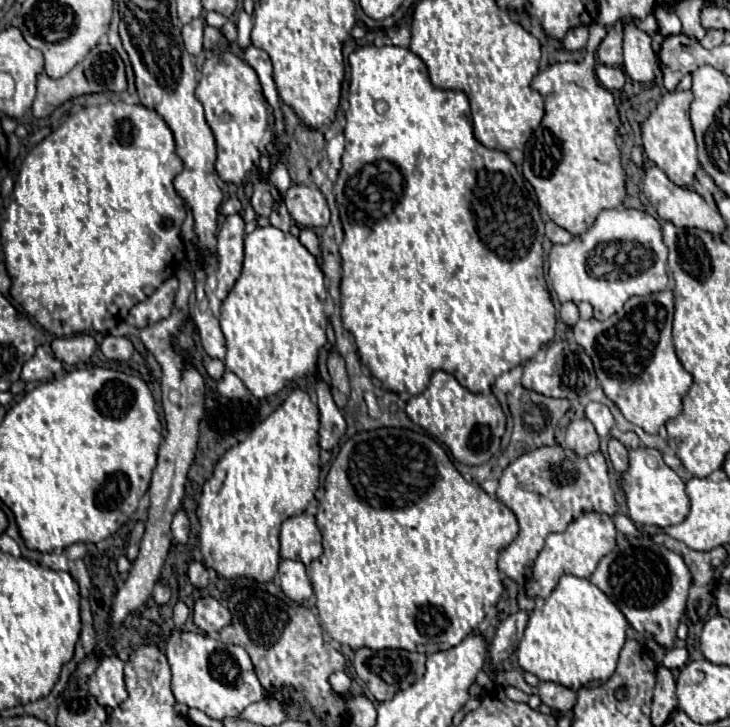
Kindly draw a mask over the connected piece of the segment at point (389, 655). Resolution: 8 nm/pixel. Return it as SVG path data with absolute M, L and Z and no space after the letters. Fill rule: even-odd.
M360 648L354 658L354 668L356 668L356 674L366 682L370 694L378 702L384 702L384 700L390 700L398 690L404 690L410 684L414 684L424 674L424 662L426 662L426 656L420 652Z

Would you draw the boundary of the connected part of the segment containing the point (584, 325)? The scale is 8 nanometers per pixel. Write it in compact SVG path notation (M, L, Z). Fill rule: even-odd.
M670 290L648 294L648 296L634 296L624 306L624 316L618 318L616 314L608 320L578 320L574 330L574 340L588 352L588 356L594 362L598 384L602 386L604 394L620 408L620 412L630 420L632 424L640 426L648 434L658 434L660 428L680 414L682 398L686 396L692 374L684 370L680 364L674 342L672 342L672 316L674 316L674 294Z

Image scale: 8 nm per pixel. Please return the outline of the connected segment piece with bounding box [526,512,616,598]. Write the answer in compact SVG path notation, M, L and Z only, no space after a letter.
M584 512L572 524L568 524L568 528L564 532L554 532L546 538L544 550L536 558L532 580L526 584L530 588L528 596L546 598L556 588L558 580L564 574L572 574L578 578L590 578L590 574L596 570L598 562L608 552L612 552L614 546L616 546L616 526L614 526L612 518L608 514L600 514L600 512Z

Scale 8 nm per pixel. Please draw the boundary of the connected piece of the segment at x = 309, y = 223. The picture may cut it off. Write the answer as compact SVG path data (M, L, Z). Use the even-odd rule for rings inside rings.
M292 184L284 196L284 204L294 222L302 228L318 228L330 222L326 198L316 186Z

